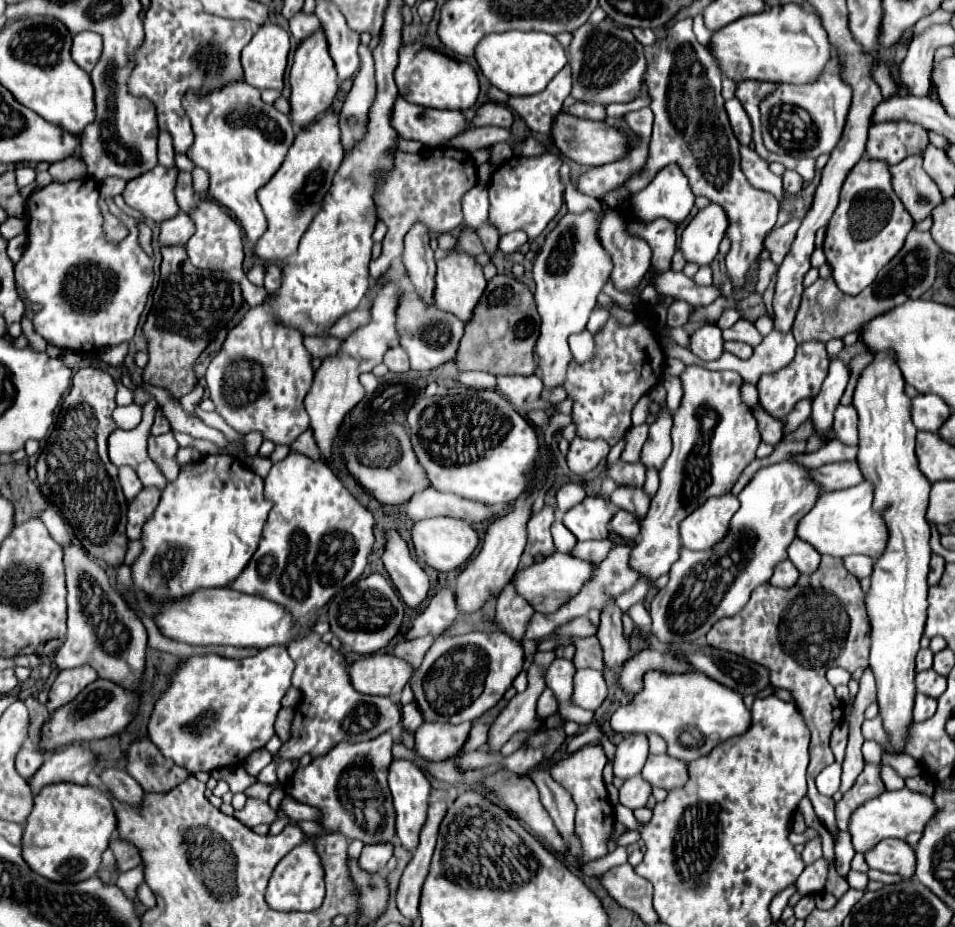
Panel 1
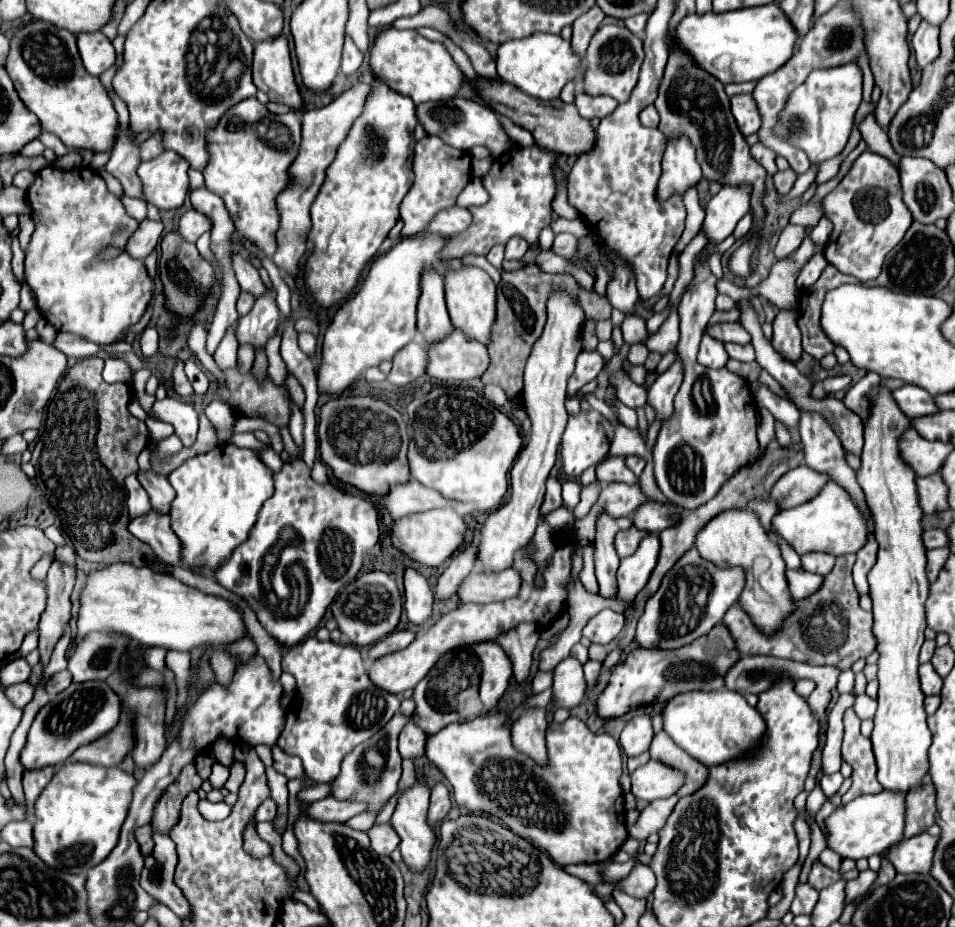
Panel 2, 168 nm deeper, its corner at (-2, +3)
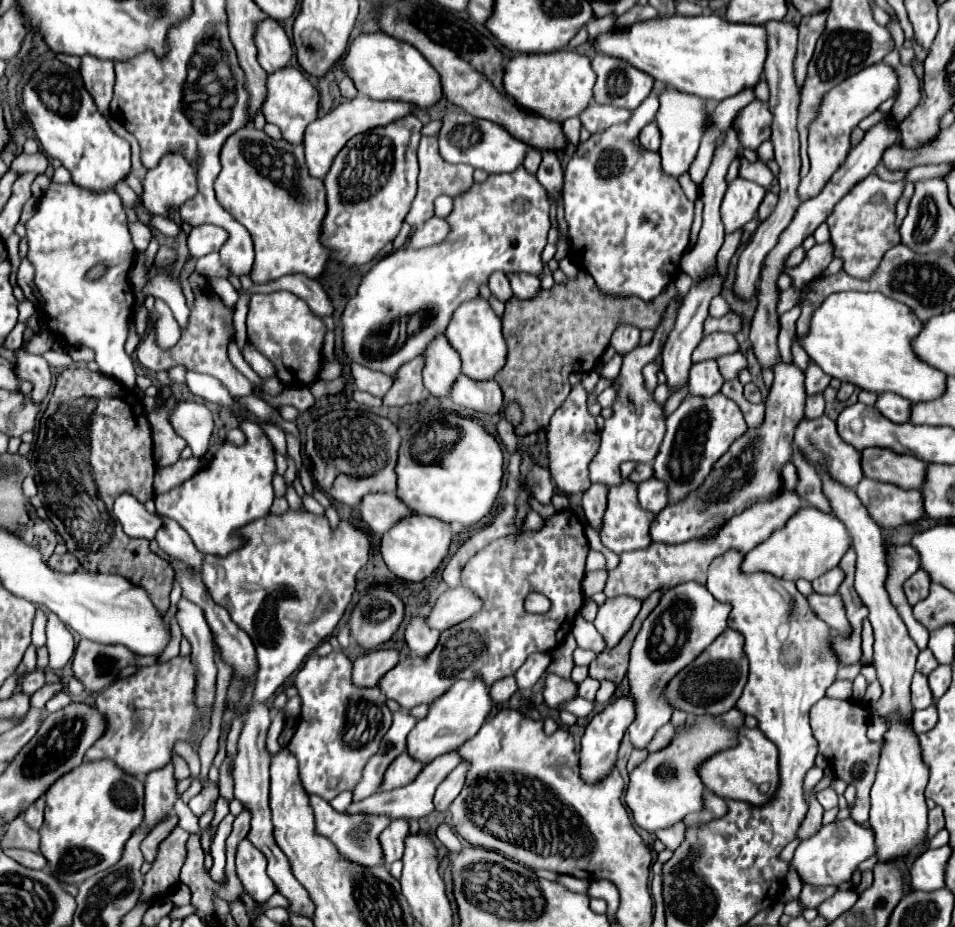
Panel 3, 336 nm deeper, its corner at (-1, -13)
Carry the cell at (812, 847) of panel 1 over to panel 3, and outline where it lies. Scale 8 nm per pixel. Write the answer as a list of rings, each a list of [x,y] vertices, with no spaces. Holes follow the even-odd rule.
[[[804,886],[798,900],[804,908],[818,908],[824,900],[828,900],[830,896],[834,896],[836,888],[834,886],[828,886],[828,888],[822,888],[822,892],[818,892],[818,888],[812,888],[812,886]]]

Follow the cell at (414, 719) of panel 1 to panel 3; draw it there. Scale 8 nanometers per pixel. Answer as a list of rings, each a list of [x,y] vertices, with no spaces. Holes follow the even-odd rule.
[[[404,752],[384,772],[384,780],[382,780],[380,790],[394,790],[394,788],[406,786],[406,784],[410,784],[420,774],[420,770],[422,770],[422,764],[416,762],[416,760],[412,760]]]

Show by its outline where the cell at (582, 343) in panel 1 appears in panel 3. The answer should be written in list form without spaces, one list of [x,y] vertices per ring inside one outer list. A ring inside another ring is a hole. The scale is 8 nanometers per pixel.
[[[582,384],[574,386],[568,394],[566,402],[552,414],[550,424],[546,428],[546,450],[548,450],[548,468],[552,474],[552,480],[560,492],[566,496],[582,494],[590,486],[588,478],[588,464],[592,456],[596,454],[596,448],[600,444],[600,432],[594,422],[594,416],[588,412],[586,404],[588,396],[582,388]]]

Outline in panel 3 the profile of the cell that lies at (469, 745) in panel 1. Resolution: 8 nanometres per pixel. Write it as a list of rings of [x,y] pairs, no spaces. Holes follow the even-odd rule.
[[[577,696],[574,700],[563,704],[559,711],[567,710],[577,717],[587,717],[594,708],[594,702]]]

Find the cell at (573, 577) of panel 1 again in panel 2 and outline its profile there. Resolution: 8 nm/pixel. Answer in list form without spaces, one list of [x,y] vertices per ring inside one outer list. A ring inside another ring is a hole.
[[[507,568],[497,576],[485,576],[481,572],[471,572],[461,584],[459,598],[461,602],[477,602],[477,604],[491,604],[503,602],[513,598],[521,590],[521,572],[515,568]]]

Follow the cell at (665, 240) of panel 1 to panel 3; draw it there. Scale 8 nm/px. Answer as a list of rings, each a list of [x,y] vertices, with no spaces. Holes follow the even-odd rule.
[[[656,86],[652,96],[634,110],[628,124],[612,126],[600,134],[592,134],[586,142],[580,142],[574,156],[564,170],[564,214],[570,238],[570,260],[584,272],[588,272],[598,290],[604,296],[638,296],[652,300],[676,280],[680,272],[680,258],[690,244],[690,226],[694,220],[694,202],[686,198],[676,178],[662,172],[660,154],[640,148],[640,130],[654,120],[658,112],[658,94],[662,86]]]

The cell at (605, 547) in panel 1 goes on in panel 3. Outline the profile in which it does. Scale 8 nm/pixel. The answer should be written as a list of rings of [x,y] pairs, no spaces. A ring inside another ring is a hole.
[[[782,490],[780,496],[768,502],[752,504],[752,508],[744,510],[742,514],[732,516],[714,536],[710,538],[698,538],[690,540],[684,544],[664,544],[664,542],[654,542],[652,548],[644,548],[640,552],[626,552],[620,556],[620,564],[616,570],[610,572],[604,594],[606,598],[616,598],[616,596],[632,596],[638,600],[646,600],[652,592],[656,590],[670,590],[678,584],[684,582],[698,582],[706,584],[708,578],[708,566],[714,558],[726,554],[728,550],[738,550],[742,554],[750,552],[760,540],[766,540],[776,528],[784,526],[790,516],[794,516],[802,506],[802,500],[796,492]]]

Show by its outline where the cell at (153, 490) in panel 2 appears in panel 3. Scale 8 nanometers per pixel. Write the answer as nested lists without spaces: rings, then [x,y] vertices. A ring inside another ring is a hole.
[[[162,518],[164,520],[164,526],[160,528],[160,532],[156,532],[156,544],[160,546],[162,552],[166,552],[168,556],[188,564],[188,568],[194,568],[198,570],[202,566],[202,560],[204,560],[204,554],[200,554],[190,536],[186,534],[186,530],[182,530],[182,526],[170,518]]]

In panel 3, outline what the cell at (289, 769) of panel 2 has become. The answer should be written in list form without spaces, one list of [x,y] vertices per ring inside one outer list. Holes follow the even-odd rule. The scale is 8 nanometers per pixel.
[[[310,796],[310,806],[314,810],[314,820],[316,820],[316,832],[326,836],[328,840],[332,840],[332,844],[336,846],[338,854],[344,860],[350,860],[358,866],[364,868],[374,868],[374,866],[384,866],[384,854],[380,848],[380,832],[390,824],[390,816],[386,814],[366,814],[366,812],[356,812],[356,814],[348,814],[348,812],[336,812],[326,800],[320,800],[320,796]]]

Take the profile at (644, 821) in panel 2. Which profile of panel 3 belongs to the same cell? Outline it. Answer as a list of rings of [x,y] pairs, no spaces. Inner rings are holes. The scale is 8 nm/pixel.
[[[678,822],[678,824],[676,824],[676,826],[672,826],[672,828],[658,830],[658,832],[656,832],[656,838],[658,838],[658,840],[662,840],[662,842],[666,844],[666,848],[676,850],[676,846],[678,846],[678,844],[682,844],[682,840],[684,840],[684,832],[686,832],[684,822]]]

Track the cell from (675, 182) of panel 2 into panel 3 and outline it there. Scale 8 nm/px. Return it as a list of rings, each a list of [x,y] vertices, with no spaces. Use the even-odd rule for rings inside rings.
[[[666,88],[660,92],[660,108],[656,114],[656,122],[658,122],[658,128],[662,132],[662,148],[660,148],[662,168],[666,174],[678,178],[680,174],[688,172],[692,160],[696,158],[700,140],[704,136],[706,122],[708,122],[706,100]]]

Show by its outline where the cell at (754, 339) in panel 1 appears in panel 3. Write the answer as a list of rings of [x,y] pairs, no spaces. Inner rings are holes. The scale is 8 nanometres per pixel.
[[[714,332],[708,334],[700,340],[700,344],[696,346],[692,360],[694,362],[702,362],[702,360],[716,360],[718,356],[724,354],[732,354],[738,352],[738,342],[732,334],[724,334],[724,332]]]

